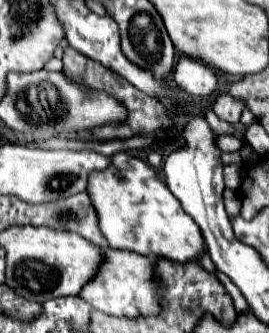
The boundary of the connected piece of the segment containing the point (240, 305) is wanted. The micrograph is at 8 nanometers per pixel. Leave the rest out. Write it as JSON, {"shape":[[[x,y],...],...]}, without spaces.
{"shape":[[[217,273],[217,279],[219,279],[219,281],[225,285],[227,293],[231,295],[237,313],[247,312],[249,310],[249,306],[241,291],[237,289],[237,285],[235,285],[235,283],[233,283],[233,281],[231,281],[227,275],[223,275],[223,273]]]}

